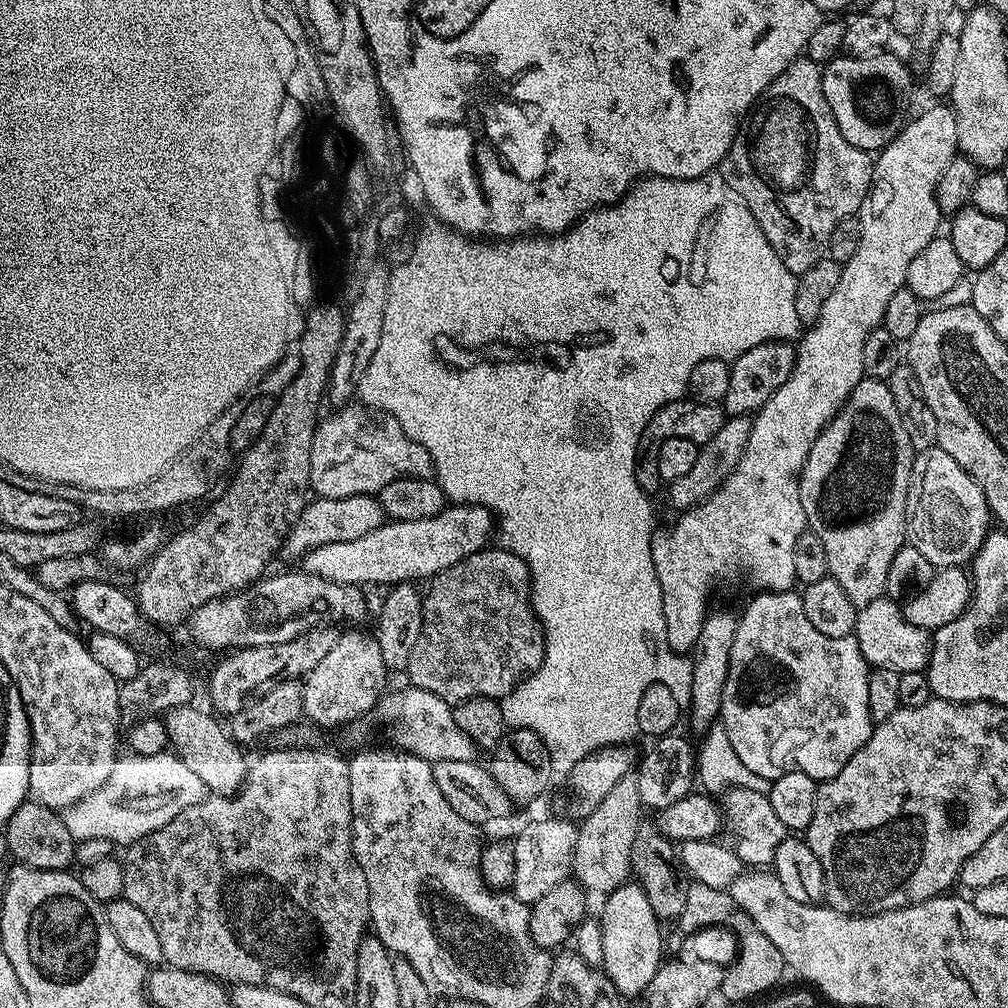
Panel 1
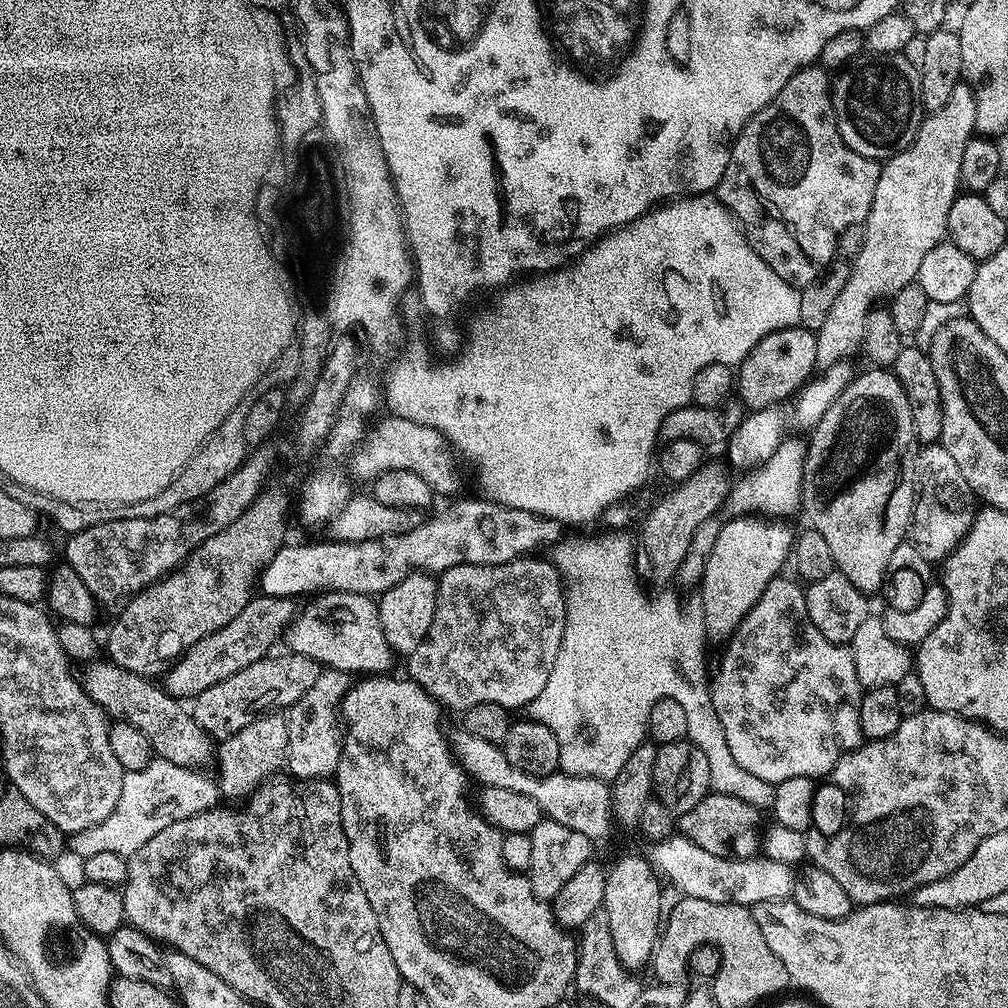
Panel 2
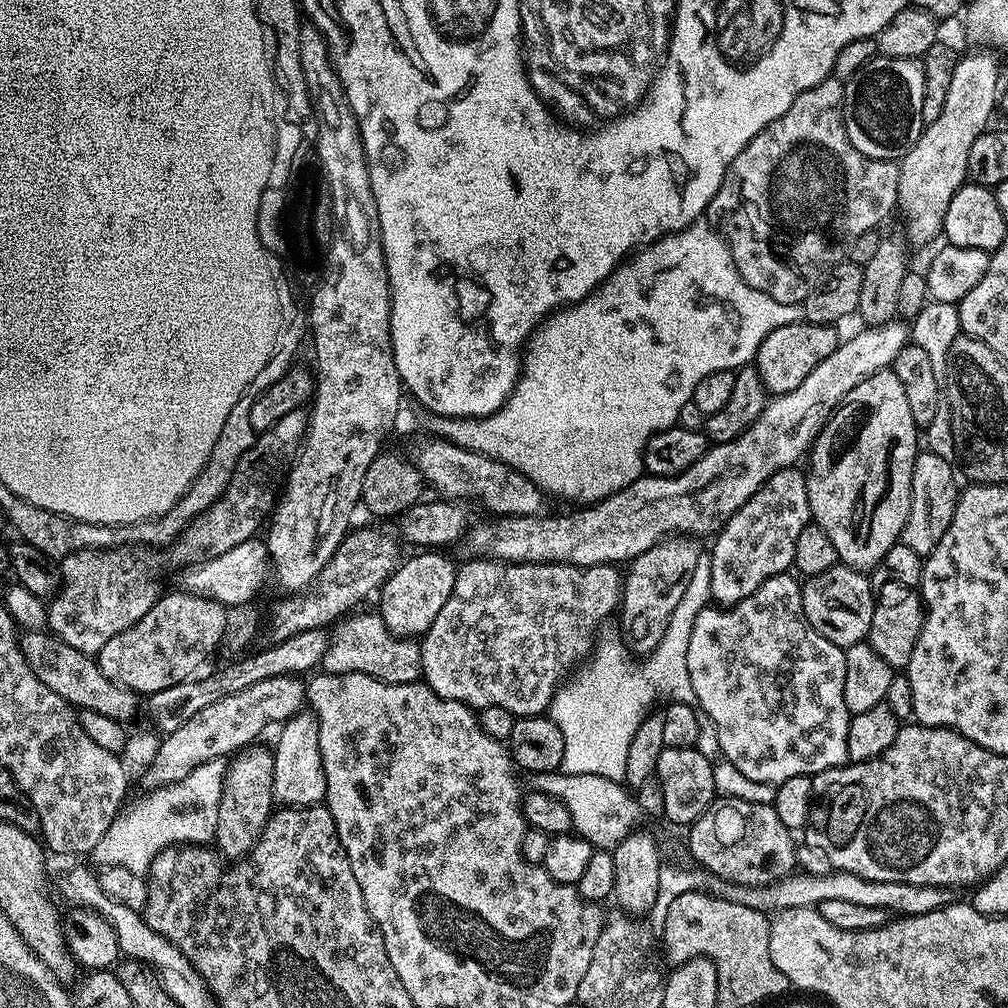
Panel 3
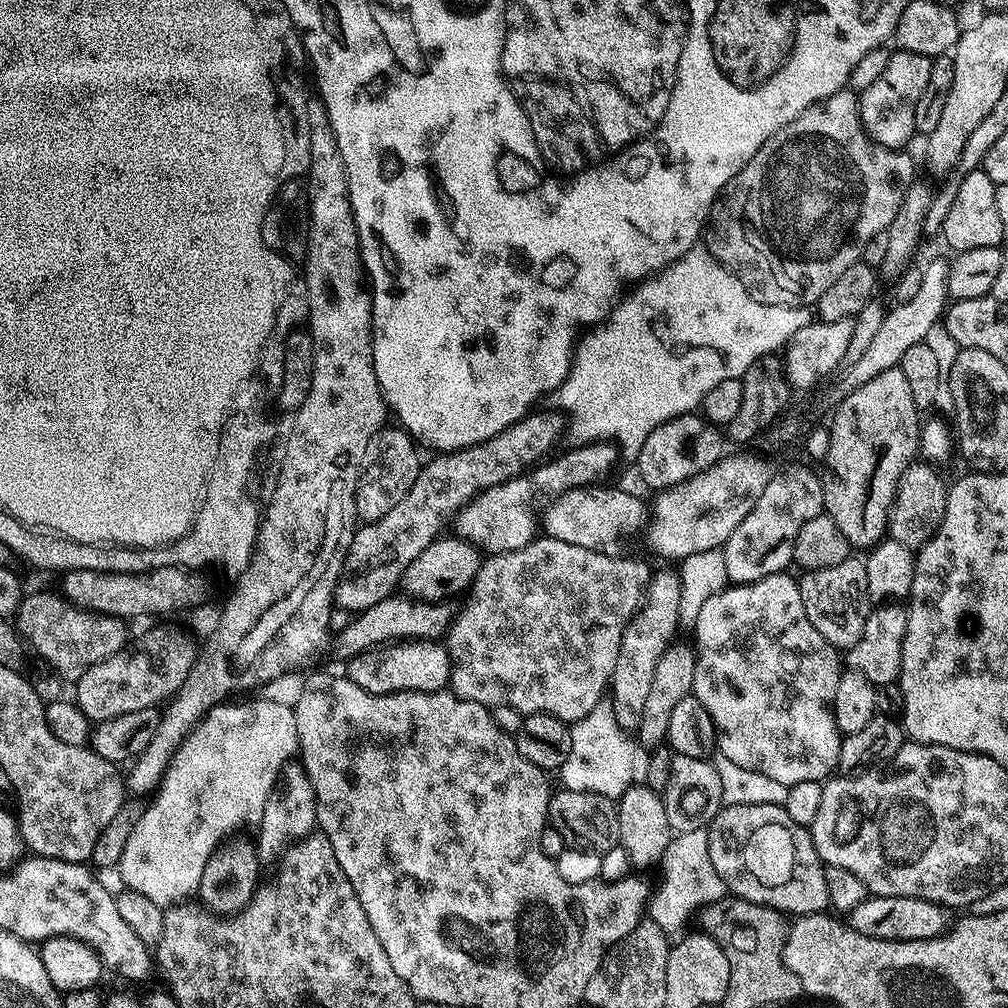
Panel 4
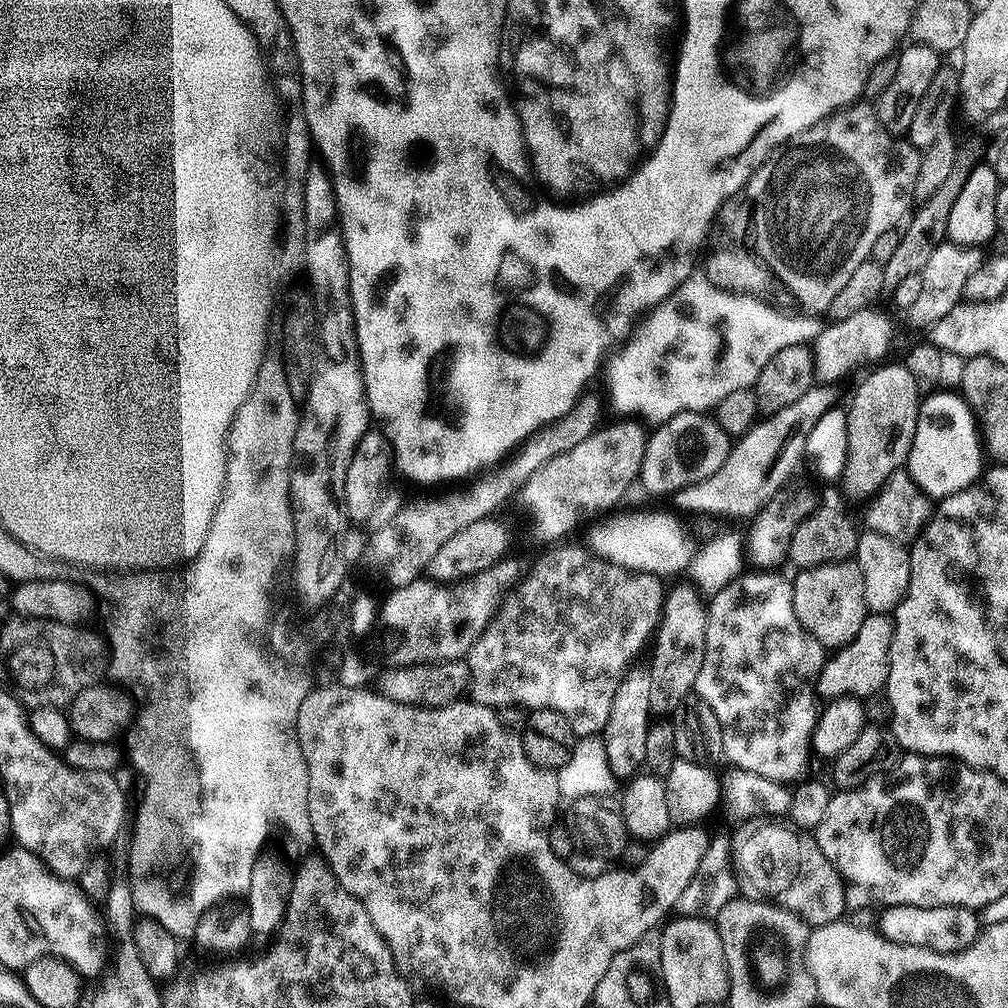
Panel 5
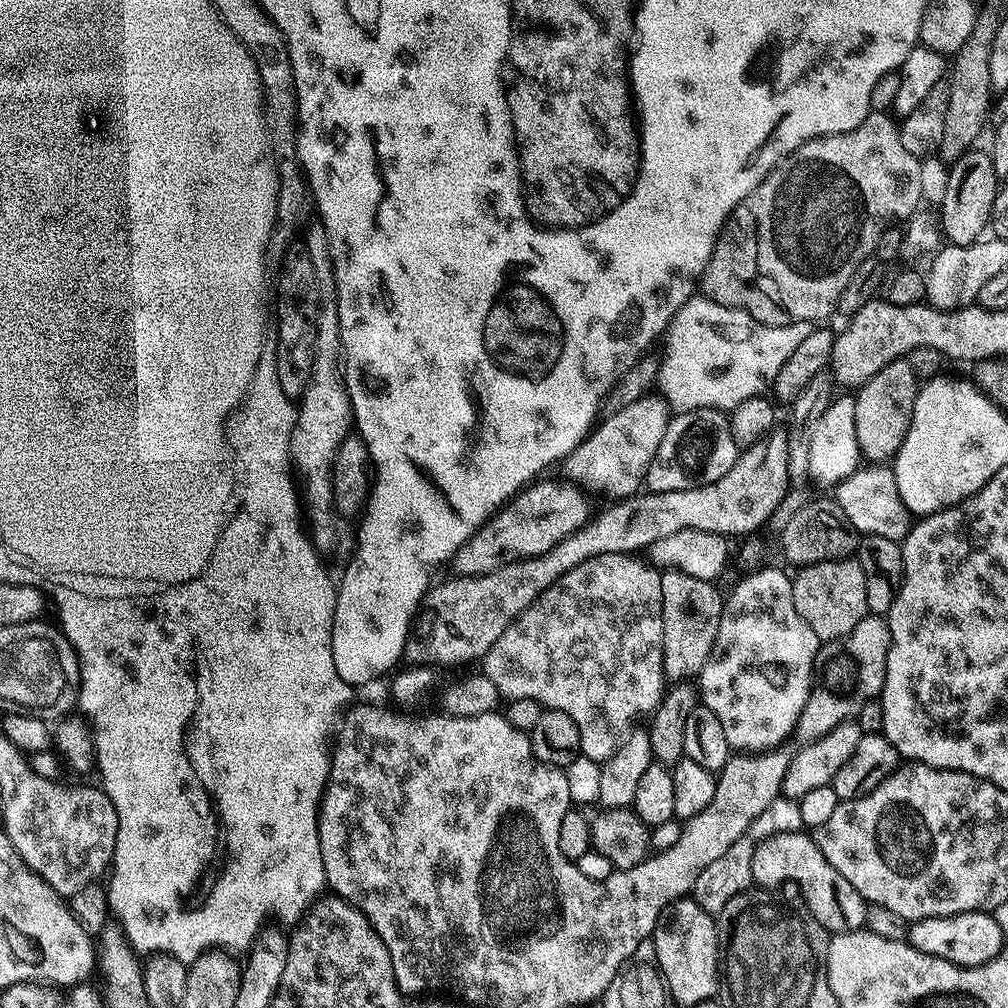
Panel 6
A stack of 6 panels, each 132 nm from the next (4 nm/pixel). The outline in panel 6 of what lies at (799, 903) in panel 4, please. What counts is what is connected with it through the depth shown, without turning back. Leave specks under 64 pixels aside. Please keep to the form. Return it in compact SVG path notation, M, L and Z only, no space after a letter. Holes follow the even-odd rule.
M799 831L777 832L770 834L764 842L757 843L753 858L753 881L764 890L772 890L768 888L776 888L787 880L797 884L804 895L809 914L825 928L821 928L825 933L861 931L868 923L869 905L862 894L858 894L858 890L854 890L854 886L850 886L850 882L846 882L846 878L842 878L842 874L838 874L830 862L826 862L826 854L818 850L815 839L807 831Z

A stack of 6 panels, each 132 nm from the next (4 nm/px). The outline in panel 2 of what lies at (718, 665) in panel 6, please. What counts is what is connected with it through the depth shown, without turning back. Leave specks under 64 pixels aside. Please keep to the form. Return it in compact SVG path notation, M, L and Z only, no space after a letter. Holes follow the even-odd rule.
M774 579L770 582L770 586L766 586L762 598L758 598L758 602L752 607L750 614L746 614L746 618L742 618L736 631L727 637L726 643L723 645L723 647L725 646L724 657L721 658L720 665L716 668L716 674L714 670L714 675L710 680L714 710L718 714L718 722L722 722L722 730L726 730L726 746L730 746L730 754L734 754L734 762L738 762L738 766L742 766L742 770L750 770L750 774L754 774L754 778L762 778L774 785L786 782L786 778L827 777L835 764L844 757L845 752L853 752L862 743L858 722L862 689L858 682L858 670L854 670L851 647L830 642L812 625L808 617L808 598L802 588L799 588L801 585L795 579L792 579L793 581L784 579Z

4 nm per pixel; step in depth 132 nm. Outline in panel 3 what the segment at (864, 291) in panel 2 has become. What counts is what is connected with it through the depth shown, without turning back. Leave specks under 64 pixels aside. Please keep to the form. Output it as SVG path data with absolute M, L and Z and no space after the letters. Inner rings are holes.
M991 51L972 52L969 56L961 55L954 66L954 79L950 82L950 90L946 93L946 103L942 106L942 114L938 114L935 122L924 125L918 142L899 161L900 177L898 178L898 208L906 212L908 230L916 240L932 240L939 237L944 230L946 209L950 206L950 198L969 179L968 159L970 146L974 146L974 138L978 134L989 131L988 119L998 108L998 89L1001 87L1000 68L991 56Z

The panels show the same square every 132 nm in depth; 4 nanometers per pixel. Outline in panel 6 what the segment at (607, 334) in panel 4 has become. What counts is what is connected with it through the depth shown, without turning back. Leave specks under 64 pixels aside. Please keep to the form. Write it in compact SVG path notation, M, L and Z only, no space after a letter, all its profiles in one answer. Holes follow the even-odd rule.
M693 294L678 310L678 314L674 314L663 341L665 353L661 357L658 390L676 412L689 412L695 408L731 410L738 406L738 402L746 402L746 398L765 395L790 354L794 354L794 349L813 329L813 325L806 320L792 320L788 324L763 324L744 311L748 310L722 306L707 300L702 294Z

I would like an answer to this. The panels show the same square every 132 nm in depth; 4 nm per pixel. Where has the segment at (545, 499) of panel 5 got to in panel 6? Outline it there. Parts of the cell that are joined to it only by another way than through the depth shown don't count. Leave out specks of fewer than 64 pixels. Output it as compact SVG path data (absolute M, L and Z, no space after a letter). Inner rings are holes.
M649 394L638 398L638 402L630 406L622 406L609 413L562 461L563 475L569 481L589 489L602 488L612 492L616 498L635 496L645 483L650 462L654 462L654 454L658 454L658 446L662 446L662 438L666 435L670 419L670 404L660 394Z

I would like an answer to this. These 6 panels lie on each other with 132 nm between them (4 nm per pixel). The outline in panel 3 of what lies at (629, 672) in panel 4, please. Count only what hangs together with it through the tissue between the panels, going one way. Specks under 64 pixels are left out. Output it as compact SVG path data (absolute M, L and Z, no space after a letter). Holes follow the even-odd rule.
M669 538L661 540L650 550L638 554L626 568L626 575L622 580L622 599L618 609L620 624L624 627L622 640L625 645L637 657L648 658L656 651L666 634L666 628L670 626L674 610L678 610L678 602L686 594L688 588L693 587L696 576L696 567L700 564L700 544L696 538Z

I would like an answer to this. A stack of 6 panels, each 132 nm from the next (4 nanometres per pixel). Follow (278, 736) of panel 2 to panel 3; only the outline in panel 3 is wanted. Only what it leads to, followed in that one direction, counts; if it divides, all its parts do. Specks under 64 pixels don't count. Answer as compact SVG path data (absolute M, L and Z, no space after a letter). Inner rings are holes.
M250 746L235 755L230 762L232 766L223 775L224 789L220 792L214 848L225 861L230 860L228 862L243 861L251 853L274 811L274 755L269 749L267 752L260 747Z

